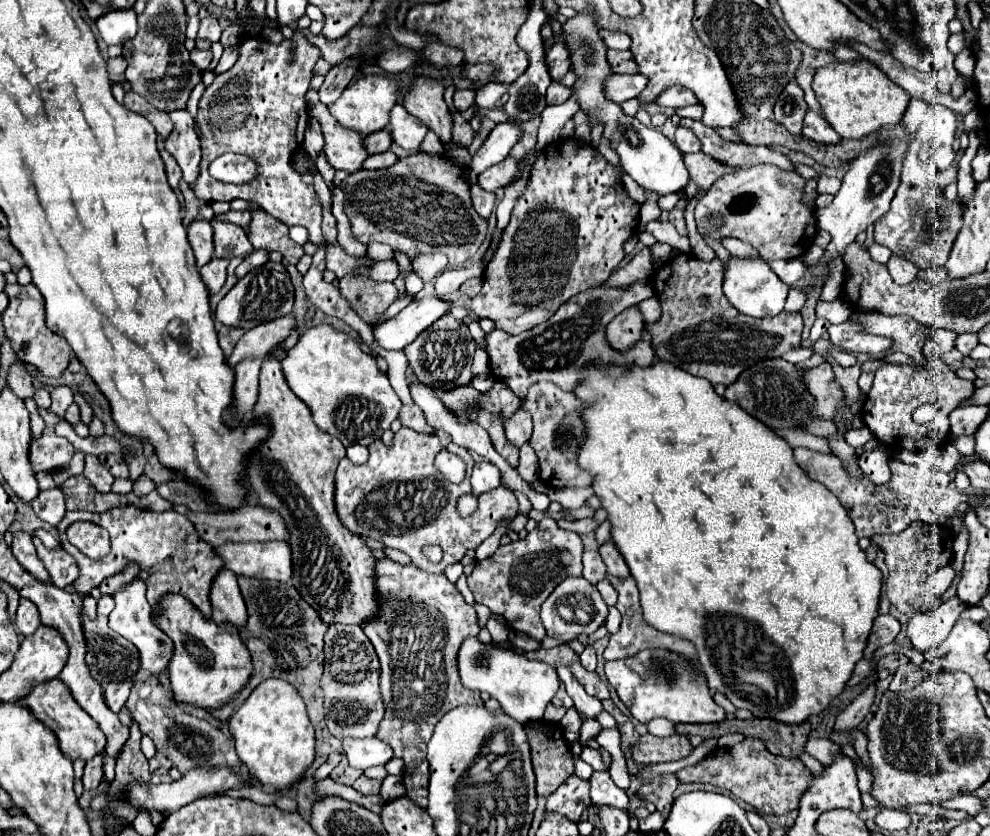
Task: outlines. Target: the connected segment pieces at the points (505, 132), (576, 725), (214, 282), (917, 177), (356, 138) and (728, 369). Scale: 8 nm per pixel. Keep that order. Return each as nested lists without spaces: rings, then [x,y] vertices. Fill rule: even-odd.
[[[511,122],[497,124],[487,136],[487,140],[481,144],[481,148],[471,156],[471,170],[475,174],[481,174],[493,164],[499,164],[501,160],[505,160],[511,148],[515,146],[515,142],[519,140],[519,136],[521,136],[519,126]]]
[[[569,708],[567,710],[567,714],[559,720],[559,726],[565,730],[565,732],[581,732],[581,724],[583,724],[583,720],[581,720],[581,716],[579,716],[579,712],[575,712],[575,708]]]
[[[213,258],[209,264],[199,268],[201,280],[203,280],[203,284],[207,286],[207,290],[211,294],[217,294],[221,290],[221,286],[225,284],[225,268],[227,268],[227,264],[229,264],[227,260]]]
[[[911,98],[903,124],[911,134],[911,144],[903,162],[901,186],[891,202],[891,208],[885,216],[875,222],[875,242],[887,246],[891,252],[901,254],[915,262],[921,270],[937,268],[947,262],[953,240],[961,228],[963,206],[959,202],[947,202],[943,190],[933,186],[937,168],[931,166],[931,154],[935,148],[953,144],[955,140],[955,114],[947,106],[933,106],[919,98]]]
[[[319,102],[313,104],[309,110],[311,116],[319,118],[323,136],[325,136],[325,156],[333,168],[345,170],[345,172],[357,172],[363,166],[363,160],[369,156],[363,136],[359,132],[351,132],[347,128],[341,128],[339,122],[333,120],[333,116],[327,112],[327,108]]]
[[[677,254],[663,268],[659,268],[657,274],[651,278],[651,284],[663,308],[663,316],[653,326],[645,324],[645,328],[653,336],[653,350],[659,360],[669,360],[695,376],[707,378],[713,386],[715,384],[729,386],[751,364],[765,360],[765,358],[779,358],[785,352],[799,348],[801,330],[803,330],[803,318],[799,312],[783,312],[777,316],[767,316],[767,318],[751,318],[751,316],[737,312],[721,290],[721,284],[723,284],[721,278],[723,278],[721,260],[715,258],[713,262],[701,262],[699,258],[691,254]],[[701,296],[707,296],[707,304],[701,304]]]

